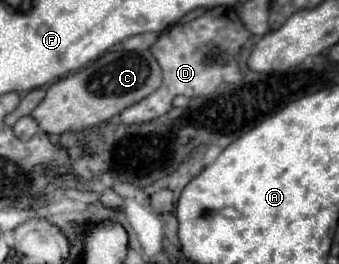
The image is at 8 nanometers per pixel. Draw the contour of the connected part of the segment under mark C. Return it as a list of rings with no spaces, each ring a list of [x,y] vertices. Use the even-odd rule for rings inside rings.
[[[116,49],[88,67],[52,83],[42,103],[32,111],[40,129],[48,135],[62,135],[66,131],[80,133],[102,125],[110,117],[122,113],[130,105],[142,101],[162,83],[162,69],[150,51],[124,51]]]

